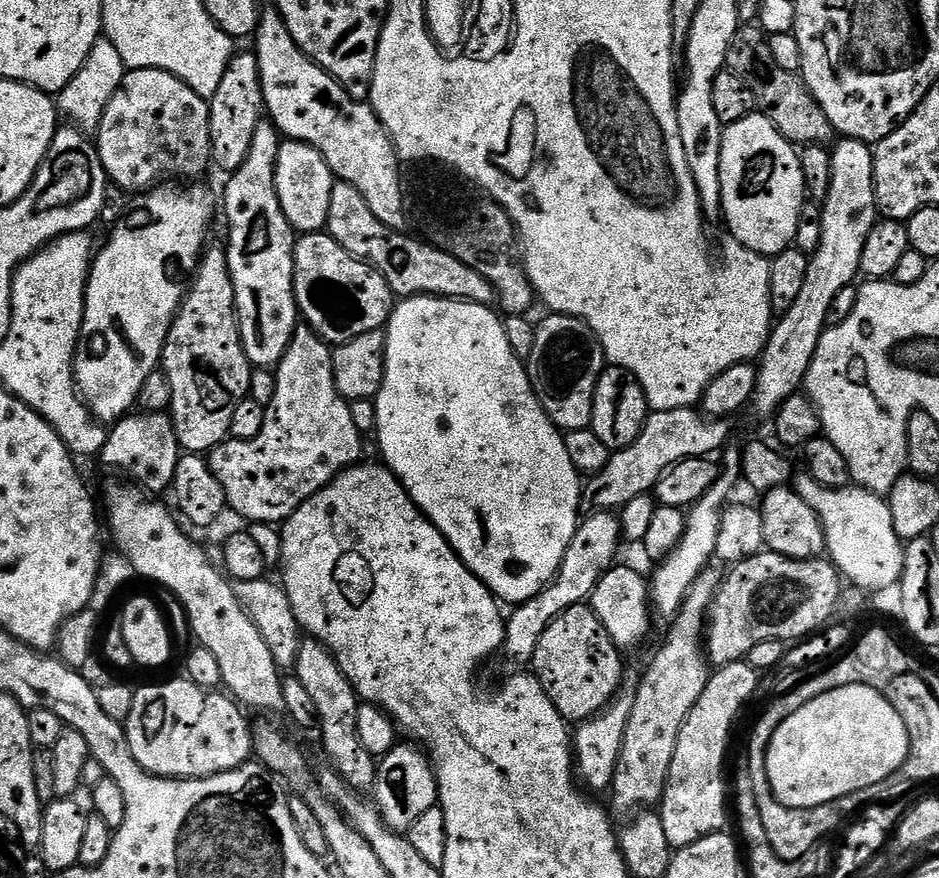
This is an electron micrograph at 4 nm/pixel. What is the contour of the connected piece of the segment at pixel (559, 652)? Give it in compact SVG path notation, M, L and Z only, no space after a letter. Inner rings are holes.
M582 603L548 623L530 657L530 664L558 714L568 722L583 722L603 712L621 689L624 664L620 656L621 649L606 634L604 623L592 613L587 603Z

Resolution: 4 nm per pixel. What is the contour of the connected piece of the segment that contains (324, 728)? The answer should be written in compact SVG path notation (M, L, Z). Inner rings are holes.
M304 638L301 639L300 649L297 650L294 674L298 682L306 686L306 691L310 693L310 699L314 702L320 744L332 763L329 764L331 771L357 790L371 789L376 783L378 760L368 753L366 746L362 746L356 725L358 697L346 674L342 674L338 662L324 645L314 639Z

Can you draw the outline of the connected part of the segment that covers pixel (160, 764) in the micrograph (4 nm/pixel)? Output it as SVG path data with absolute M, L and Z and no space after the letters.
M187 678L137 687L135 693L126 735L132 757L147 772L170 780L201 780L249 763L254 752L253 729L248 728L241 705L231 695L205 690Z

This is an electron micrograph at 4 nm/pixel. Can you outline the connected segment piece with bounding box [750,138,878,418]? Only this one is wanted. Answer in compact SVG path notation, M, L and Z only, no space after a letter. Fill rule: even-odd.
M841 139L831 149L832 169L830 186L822 202L824 208L818 213L820 244L811 253L798 298L773 323L768 341L758 357L756 385L752 391L750 408L760 416L775 417L786 398L801 391L804 375L818 350L818 342L826 327L826 310L830 302L847 284L860 276L862 246L878 219L876 195L874 194L873 149L861 140ZM837 147L837 148L836 148Z

